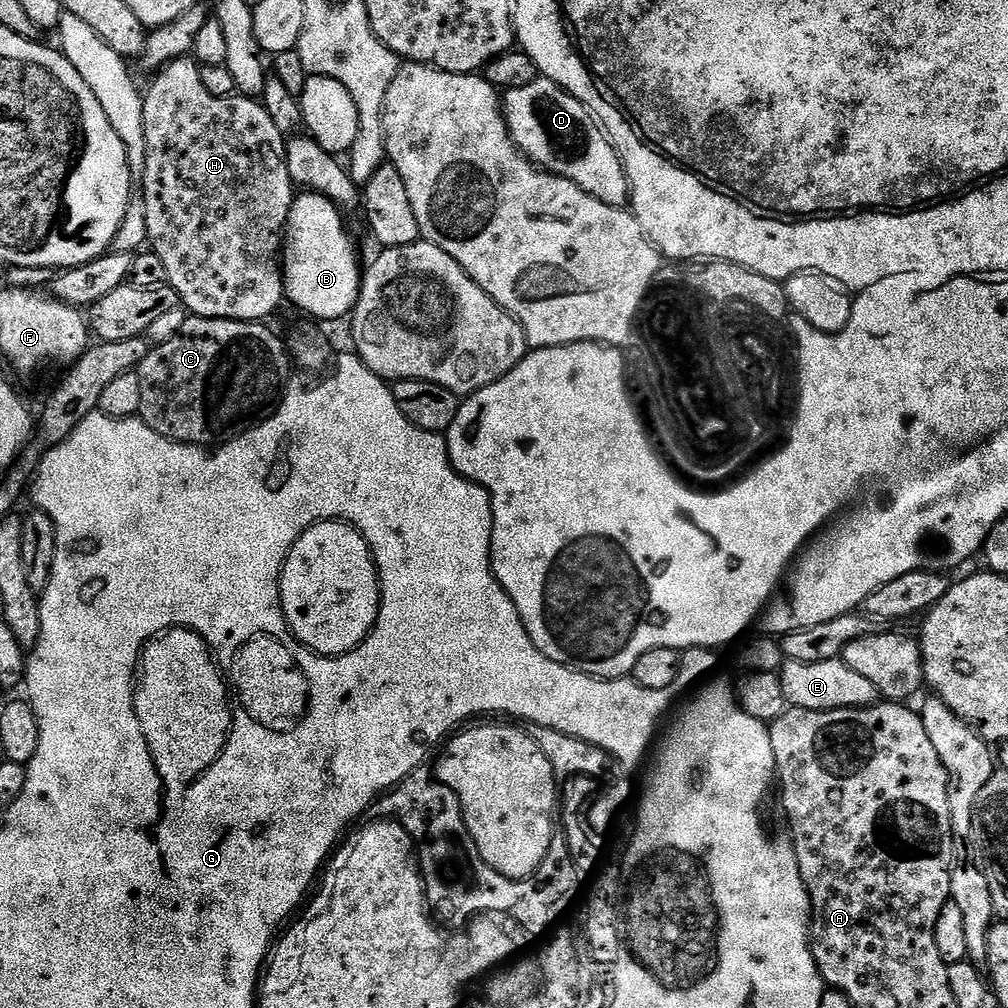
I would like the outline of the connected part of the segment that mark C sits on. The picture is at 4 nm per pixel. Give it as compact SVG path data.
M189 315L182 330L164 344L157 344L139 366L142 382L142 406L139 419L150 430L168 440L197 446L229 444L235 436L249 432L280 408L289 387L290 353L285 341L279 340L264 322L219 320Z

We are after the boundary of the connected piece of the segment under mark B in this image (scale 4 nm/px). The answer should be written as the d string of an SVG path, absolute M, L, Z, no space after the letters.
M307 190L301 191L292 201L292 209L288 215L286 229L286 263L284 269L284 295L296 308L305 312L305 317L322 320L340 320L355 309L360 297L360 283L362 281L362 264L356 253L356 244L344 225L345 213L332 201L317 196Z

